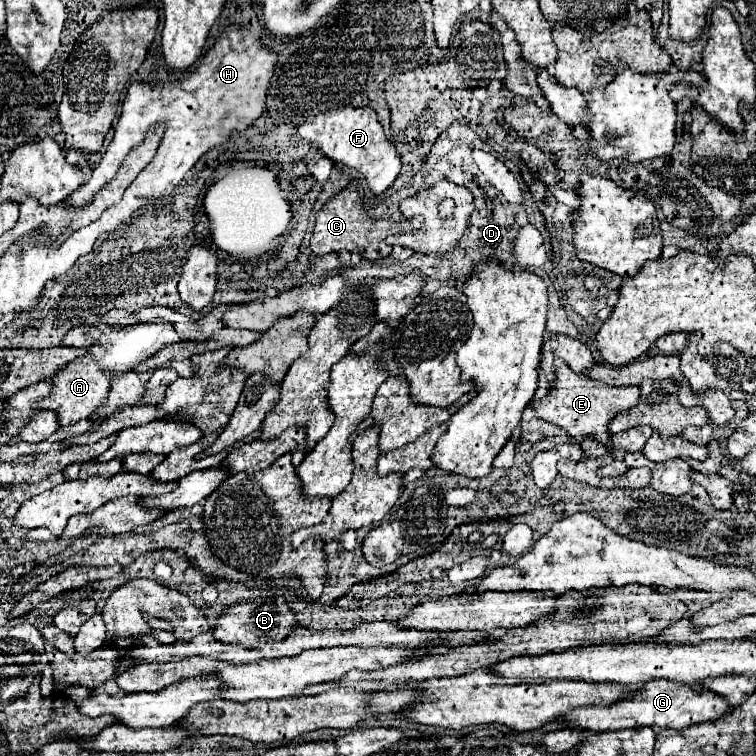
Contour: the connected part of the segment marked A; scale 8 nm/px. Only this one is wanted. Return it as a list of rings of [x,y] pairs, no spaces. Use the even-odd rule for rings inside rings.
[[[168,321],[138,323],[130,327],[120,327],[120,329],[104,323],[99,323],[97,327],[102,332],[98,343],[88,349],[88,355],[74,359],[68,367],[64,367],[64,371],[58,371],[56,377],[52,379],[56,383],[56,391],[40,399],[40,409],[56,411],[60,425],[72,425],[80,419],[90,419],[98,411],[98,407],[104,403],[104,399],[108,399],[112,375],[126,373],[134,369],[138,363],[142,363],[144,359],[156,355],[162,347],[182,341],[180,333]]]

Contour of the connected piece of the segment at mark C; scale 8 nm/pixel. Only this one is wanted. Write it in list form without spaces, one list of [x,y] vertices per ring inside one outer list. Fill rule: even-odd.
[[[398,177],[396,183],[384,191],[380,197],[372,197],[364,193],[364,199],[360,195],[360,189],[356,185],[348,185],[344,191],[340,191],[336,197],[332,197],[316,215],[316,225],[314,233],[310,239],[310,247],[316,255],[326,255],[330,251],[338,253],[342,249],[350,253],[358,253],[366,261],[378,261],[386,259],[392,251],[392,247],[384,241],[388,235],[394,235],[402,229],[412,229],[412,223],[404,219],[400,211],[400,203],[408,197],[414,197],[416,193],[406,193],[408,183],[404,177]],[[358,221],[366,221],[364,225],[358,225]]]

